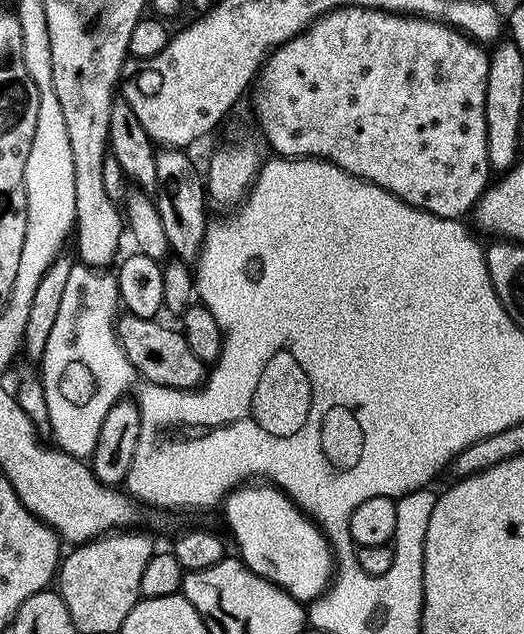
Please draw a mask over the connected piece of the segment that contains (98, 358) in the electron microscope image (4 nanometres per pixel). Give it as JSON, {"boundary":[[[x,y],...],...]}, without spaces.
{"boundary":[[[79,262],[73,263],[70,282],[66,282],[66,290],[62,294],[62,303],[58,309],[58,319],[54,321],[54,330],[50,330],[50,342],[46,342],[42,361],[46,409],[49,410],[52,435],[60,451],[69,452],[72,456],[91,457],[98,442],[98,430],[106,414],[119,400],[129,395],[128,387],[138,380],[138,373],[126,358],[116,336],[120,307],[120,291],[116,285],[116,277],[111,271],[89,268],[87,264]]]}

